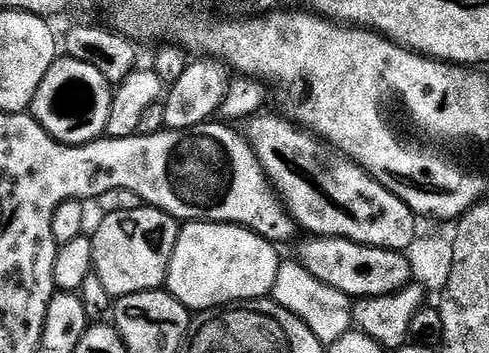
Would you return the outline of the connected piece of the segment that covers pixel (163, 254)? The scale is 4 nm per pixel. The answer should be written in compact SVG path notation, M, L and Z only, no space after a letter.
M146 205L128 211L109 213L103 215L100 220L99 228L96 229L95 235L93 234L91 239L94 278L96 280L99 278L100 285L111 294L111 297L160 290L167 282L167 270L171 264L173 249L177 245L180 220L175 219L172 215L166 215L157 207Z

